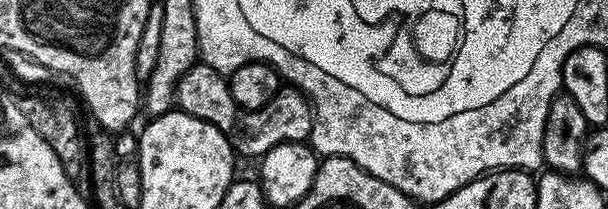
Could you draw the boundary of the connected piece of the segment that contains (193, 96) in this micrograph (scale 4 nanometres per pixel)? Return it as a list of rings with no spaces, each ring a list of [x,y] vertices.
[[[203,63],[192,65],[186,75],[180,77],[176,85],[176,105],[179,112],[189,113],[192,117],[202,119],[218,131],[228,136],[233,150],[244,157],[259,159],[274,147],[287,141],[307,142],[314,128],[314,110],[312,102],[295,87],[281,87],[260,109],[244,109],[234,99],[228,90],[225,74],[214,71],[214,67]]]

